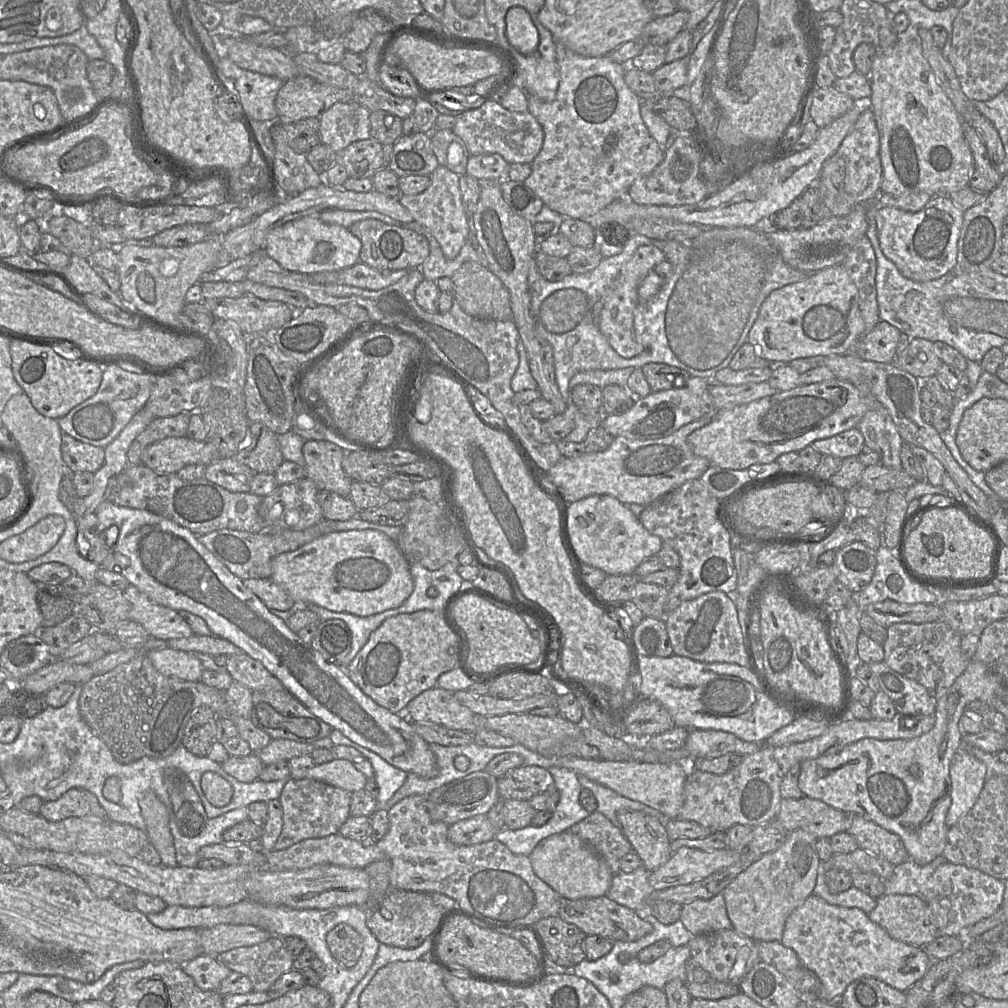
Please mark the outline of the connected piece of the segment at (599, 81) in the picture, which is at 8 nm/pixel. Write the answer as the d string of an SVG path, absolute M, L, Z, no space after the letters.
M556 42L556 62L560 72L560 83L555 99L551 102L545 102L534 95L527 94L528 111L542 126L544 141L539 154L531 163L532 172L524 183L543 201L544 205L562 215L563 218L587 219L613 202L627 199L627 194L632 183L637 178L651 173L662 162L664 151L651 136L642 120L640 114L641 100L625 83L624 76L627 66L612 61L608 56L580 56L559 42Z

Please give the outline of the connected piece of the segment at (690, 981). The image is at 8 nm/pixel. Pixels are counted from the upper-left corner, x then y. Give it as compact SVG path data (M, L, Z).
M691 958L686 962L686 987L692 999L720 1000L739 993L735 984L713 979Z

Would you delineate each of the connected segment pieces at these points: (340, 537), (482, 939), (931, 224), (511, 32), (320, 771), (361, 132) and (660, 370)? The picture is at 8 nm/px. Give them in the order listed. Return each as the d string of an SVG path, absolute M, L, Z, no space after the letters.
M372 529L326 533L294 551L274 557L271 561L271 570L270 579L288 593L296 607L315 604L334 612L345 612L360 617L397 608L414 589L410 562L396 541L385 533Z
M461 915L451 917L444 925L438 954L448 963L457 963L484 976L511 982L533 983L541 978L541 964L519 941L487 928L488 924L475 918Z
M933 196L917 212L880 207L875 214L880 248L904 277L917 282L938 279L956 265L963 215L949 196Z
M512 7L505 16L506 37L509 44L522 54L536 50L539 41L538 30L528 12L521 7Z
M335 758L330 762L315 765L306 775L308 779L325 782L350 793L365 788L367 778L345 759Z
M340 101L319 116L321 143L340 152L351 143L371 138L371 111L356 101Z
M648 363L641 369L653 392L684 387L691 377L688 372L664 363Z

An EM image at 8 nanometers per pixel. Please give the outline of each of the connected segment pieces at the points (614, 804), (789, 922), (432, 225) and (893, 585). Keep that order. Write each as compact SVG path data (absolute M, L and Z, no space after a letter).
M577 774L577 778L581 788L587 788L592 792L596 800L596 811L602 813L618 828L619 824L617 822L617 813L620 810L641 811L648 815L652 815L656 817L664 827L670 820L657 810L638 801L621 796L610 788L600 785L582 774Z
M812 894L811 896L809 896L800 907L796 908L789 915L789 917L787 918L786 923L785 923L785 927L784 927L784 931L783 931L783 935L782 935L780 943L784 947L793 950L797 954L797 956L798 956L799 960L802 962L802 964L807 969L809 969L810 971L814 972L817 975L817 977L821 981L820 996L821 996L821 999L823 999L825 1001L837 1002L837 1000L845 992L845 990L849 984L851 984L856 979L865 977L865 976L873 977L878 980L881 980L884 983L886 983L887 985L906 993L917 981L919 981L921 978L924 977L924 975L927 973L928 969L930 968L931 964L934 962L927 955L924 948L909 945L904 942L901 942L901 941L891 938L882 927L880 927L878 924L872 922L870 920L869 916L861 909L846 908L846 907L840 907L840 906L836 906L836 905L831 905L824 899L816 896L815 894Z
M439 165L430 175L431 183L425 191L416 195L401 194L398 198L399 202L411 213L414 221L432 233L447 259L456 258L470 236L469 216L464 208L459 177L458 174Z
M881 545L875 551L876 567L870 583L856 595L861 609L870 604L893 600L905 604L936 604L939 596L913 580L900 566L893 550Z

